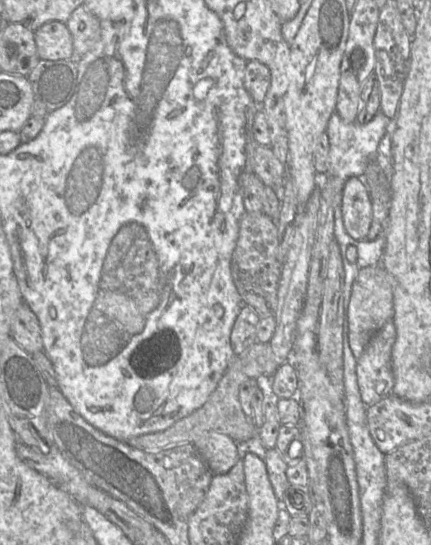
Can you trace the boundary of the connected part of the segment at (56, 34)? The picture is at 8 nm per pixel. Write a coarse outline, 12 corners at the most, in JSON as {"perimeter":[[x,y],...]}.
{"perimeter":[[50,21],[34,31],[41,60],[75,59],[66,25]]}

